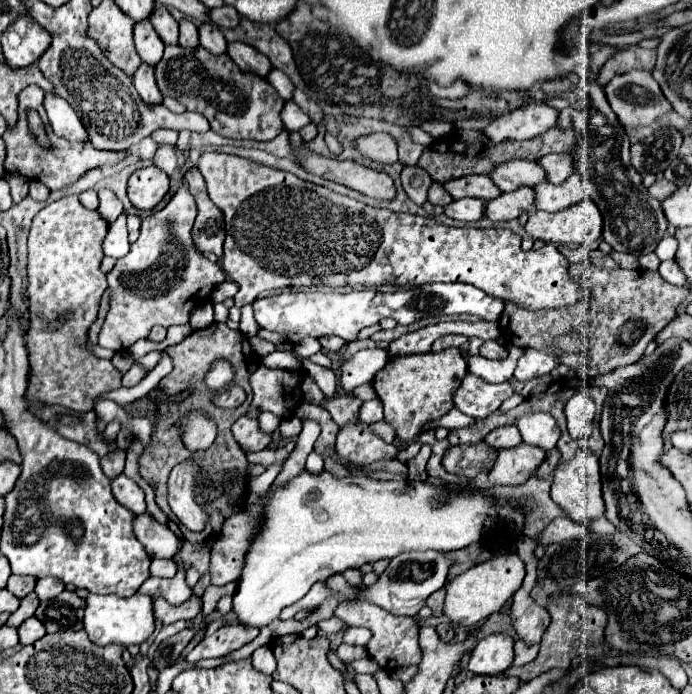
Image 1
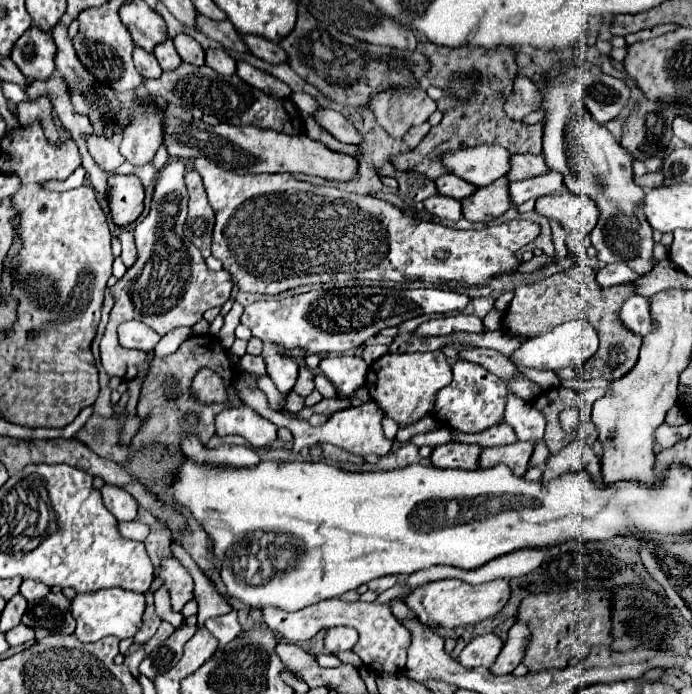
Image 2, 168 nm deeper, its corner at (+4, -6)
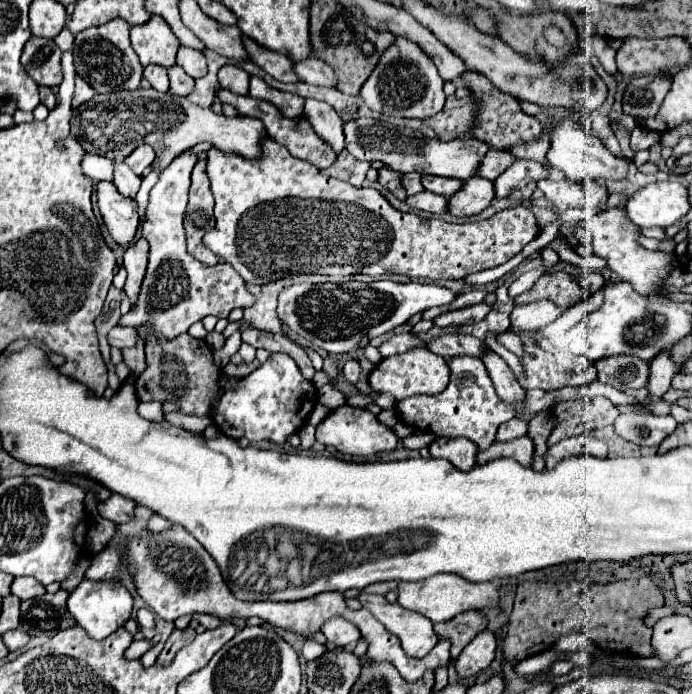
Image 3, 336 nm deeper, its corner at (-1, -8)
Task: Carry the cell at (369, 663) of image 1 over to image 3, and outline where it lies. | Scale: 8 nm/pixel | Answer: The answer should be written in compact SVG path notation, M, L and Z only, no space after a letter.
M307 640L305 646L303 646L303 650L301 650L301 654L307 660L317 660L317 658L321 658L325 654L325 646L319 644L319 642L315 642L315 640Z

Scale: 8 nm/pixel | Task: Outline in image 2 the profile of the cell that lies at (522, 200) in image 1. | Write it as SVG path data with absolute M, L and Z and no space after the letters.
M498 178L488 186L476 188L476 192L464 200L462 204L462 218L470 222L488 222L498 218L502 212L510 208L508 200L508 180Z

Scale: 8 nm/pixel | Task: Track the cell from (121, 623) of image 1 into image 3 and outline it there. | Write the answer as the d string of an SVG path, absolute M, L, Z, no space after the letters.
M83 580L69 596L67 610L75 618L75 622L87 630L87 634L93 640L105 640L109 634L117 632L117 628L123 628L125 622L133 614L133 598L129 590L119 582L91 582Z

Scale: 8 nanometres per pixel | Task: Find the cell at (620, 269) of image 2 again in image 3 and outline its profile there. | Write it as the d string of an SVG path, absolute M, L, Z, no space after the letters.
M589 272L589 274L585 274L583 280L581 280L581 286L583 286L583 290L587 292L587 296L593 296L593 294L595 294L597 290L601 290L605 284L607 284L607 280L605 280L599 272Z

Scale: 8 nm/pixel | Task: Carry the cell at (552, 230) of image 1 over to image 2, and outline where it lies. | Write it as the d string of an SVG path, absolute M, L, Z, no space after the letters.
M568 190L540 196L536 200L536 212L558 220L568 232L590 232L600 218L596 202L592 202L588 196L580 196Z

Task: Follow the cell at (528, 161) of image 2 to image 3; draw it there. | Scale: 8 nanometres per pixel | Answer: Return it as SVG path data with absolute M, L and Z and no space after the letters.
M491 150L483 162L485 164L481 166L479 174L489 180L497 180L511 164L517 162L517 158L513 152L507 152L507 150Z

